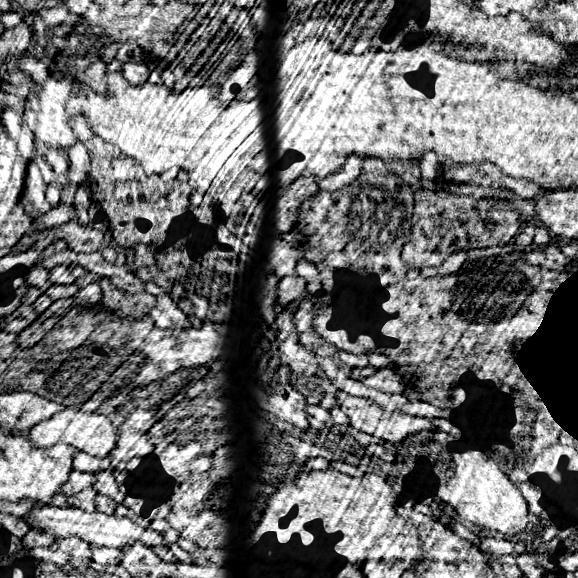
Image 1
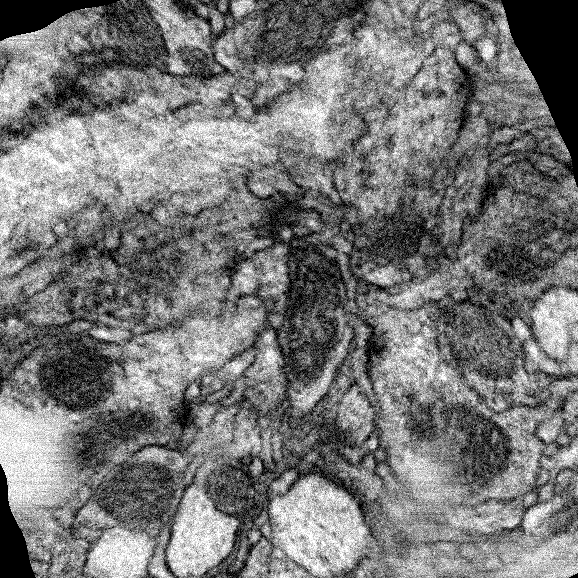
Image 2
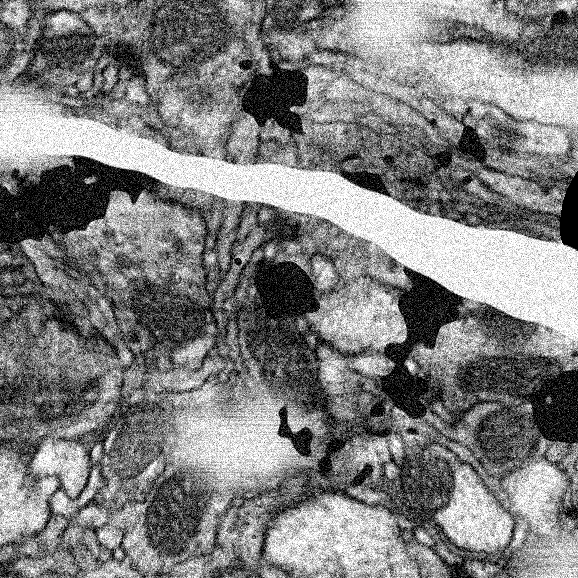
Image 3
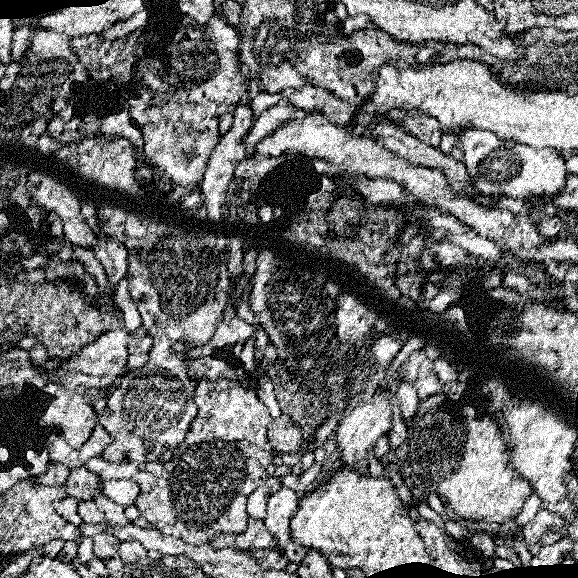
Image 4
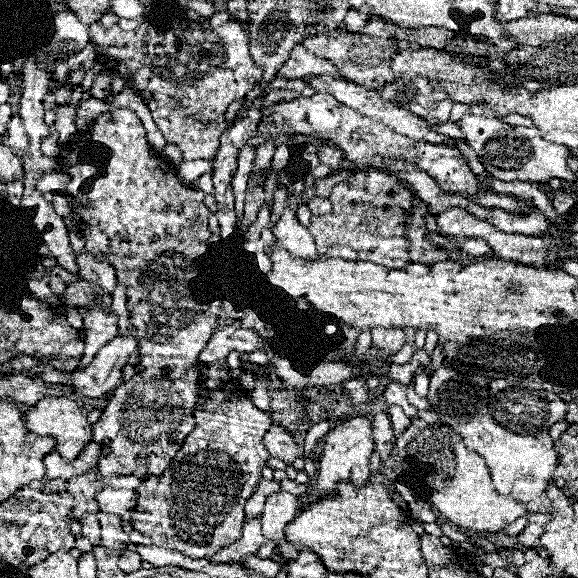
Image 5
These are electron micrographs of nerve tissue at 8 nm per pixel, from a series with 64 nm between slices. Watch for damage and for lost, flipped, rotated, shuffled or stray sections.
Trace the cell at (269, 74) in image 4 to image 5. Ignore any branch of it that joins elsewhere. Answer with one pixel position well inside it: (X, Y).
(302, 62)

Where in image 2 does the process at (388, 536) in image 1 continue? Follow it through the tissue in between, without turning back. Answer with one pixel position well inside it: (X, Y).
(317, 530)

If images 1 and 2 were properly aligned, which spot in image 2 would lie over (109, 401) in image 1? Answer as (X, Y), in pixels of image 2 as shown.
(522, 295)

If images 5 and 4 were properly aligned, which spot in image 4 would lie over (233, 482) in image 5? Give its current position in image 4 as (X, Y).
(238, 472)

